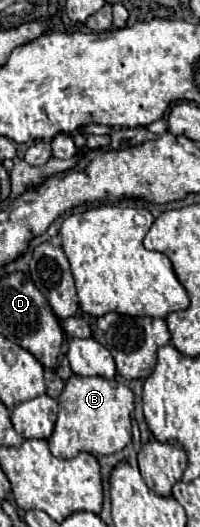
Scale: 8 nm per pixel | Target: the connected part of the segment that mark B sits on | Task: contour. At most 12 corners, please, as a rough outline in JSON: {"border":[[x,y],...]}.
{"border":[[69,378],[51,454],[105,456],[131,442],[133,392]]}

